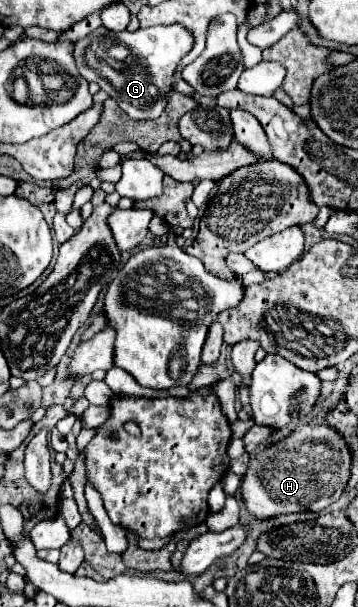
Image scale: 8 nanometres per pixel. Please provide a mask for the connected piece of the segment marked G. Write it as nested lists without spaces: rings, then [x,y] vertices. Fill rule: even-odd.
[[[181,23],[175,25],[163,25],[163,27],[149,27],[149,29],[137,29],[135,33],[121,31],[111,33],[105,27],[95,29],[87,37],[73,43],[73,57],[77,63],[79,73],[87,79],[97,83],[117,105],[137,121],[143,119],[155,119],[163,113],[163,107],[167,105],[167,93],[173,85],[173,71],[179,65],[181,57],[191,51],[193,47],[193,35],[187,27]],[[95,45],[97,47],[95,51]],[[103,45],[123,45],[127,49],[125,59],[113,59],[109,55],[109,49]]]

